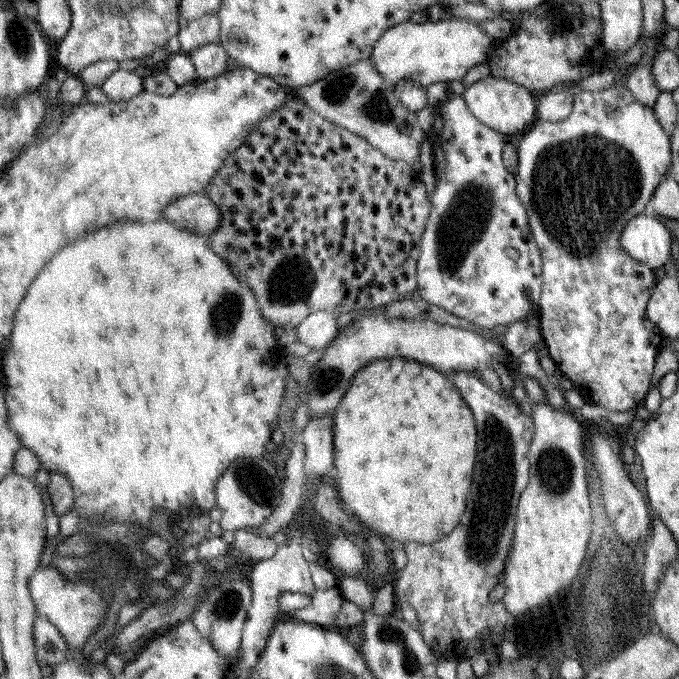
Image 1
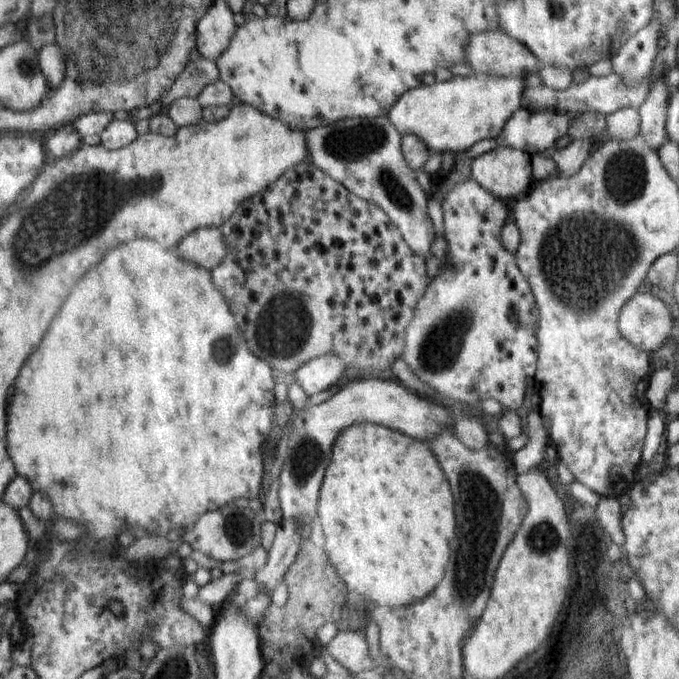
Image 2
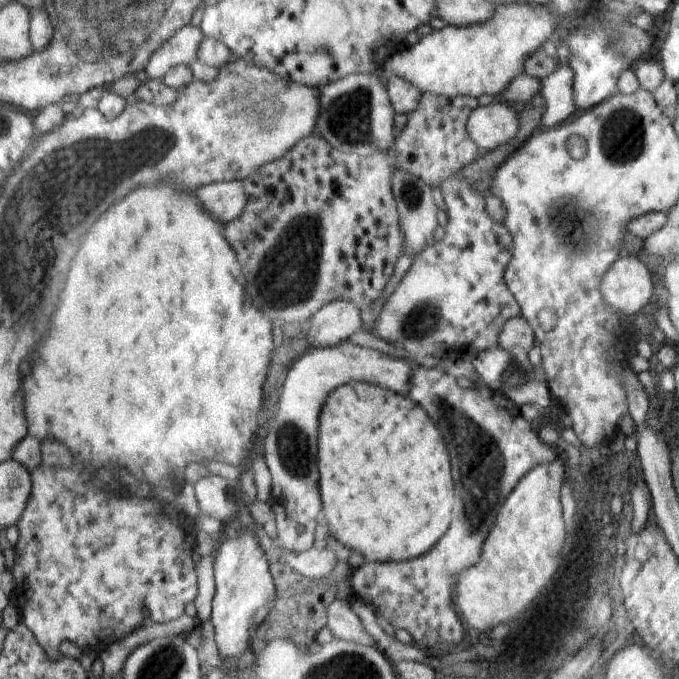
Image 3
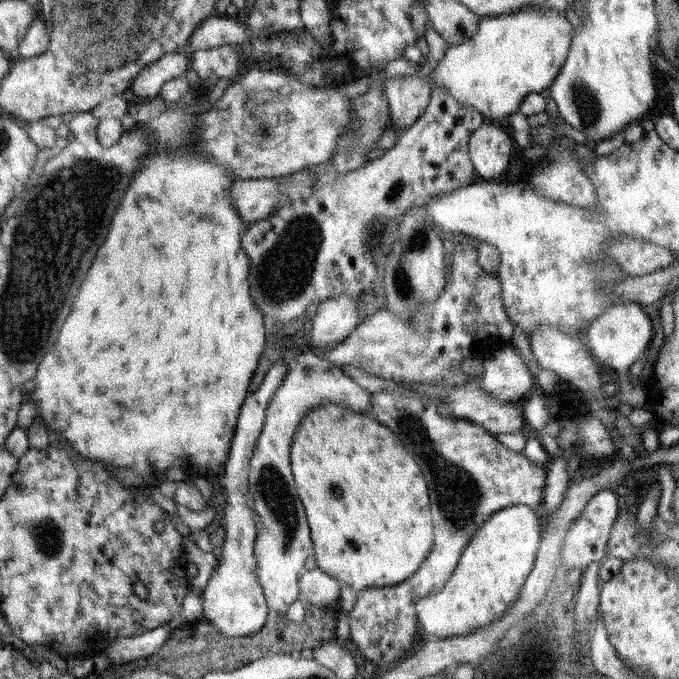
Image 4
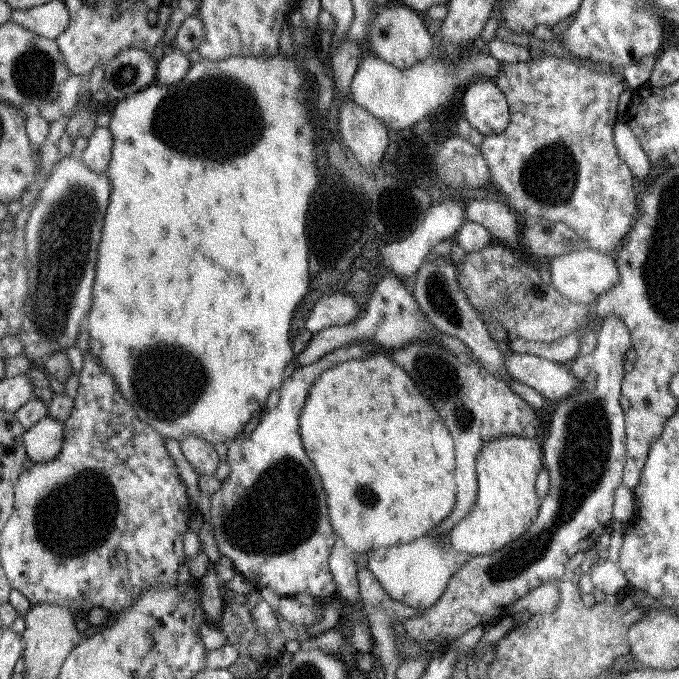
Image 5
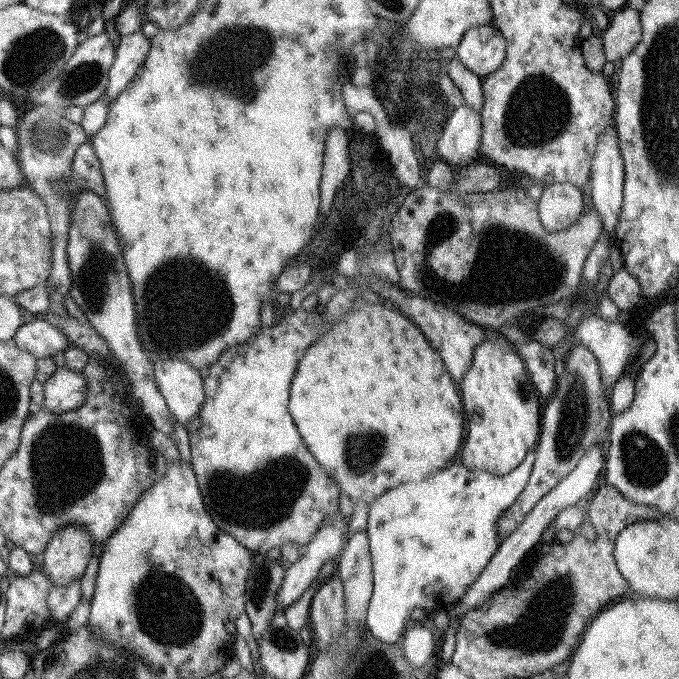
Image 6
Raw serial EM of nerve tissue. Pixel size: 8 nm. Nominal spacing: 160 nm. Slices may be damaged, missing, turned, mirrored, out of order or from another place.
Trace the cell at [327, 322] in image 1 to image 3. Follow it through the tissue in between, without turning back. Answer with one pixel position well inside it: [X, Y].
[335, 323]

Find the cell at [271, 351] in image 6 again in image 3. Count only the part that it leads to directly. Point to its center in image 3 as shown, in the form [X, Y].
[291, 450]

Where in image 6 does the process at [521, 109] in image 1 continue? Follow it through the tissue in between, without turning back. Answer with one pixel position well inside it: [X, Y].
[484, 50]

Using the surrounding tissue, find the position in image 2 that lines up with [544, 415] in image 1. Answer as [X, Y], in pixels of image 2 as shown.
[526, 494]

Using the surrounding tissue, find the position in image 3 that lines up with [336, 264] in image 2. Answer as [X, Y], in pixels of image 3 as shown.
[329, 229]

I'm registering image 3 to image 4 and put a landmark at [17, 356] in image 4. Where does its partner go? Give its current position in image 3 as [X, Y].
[28, 345]

